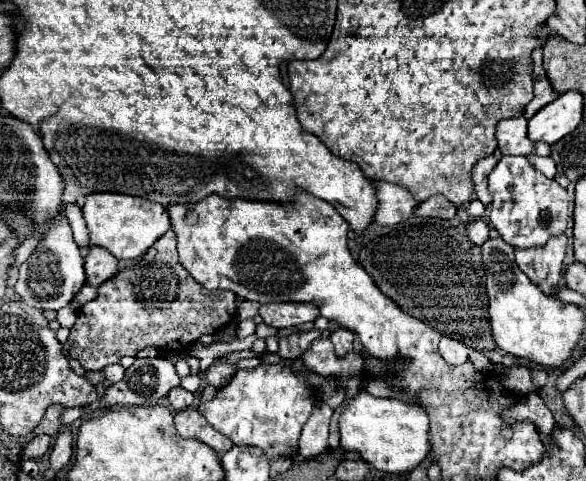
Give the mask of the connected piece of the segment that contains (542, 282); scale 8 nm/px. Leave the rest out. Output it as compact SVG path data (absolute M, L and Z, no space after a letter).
M567 236L551 238L551 242L547 242L547 246L543 248L515 252L517 266L547 296L555 296L559 292L559 284L563 280L565 246L567 246Z

